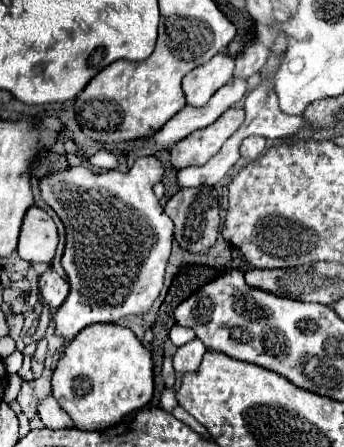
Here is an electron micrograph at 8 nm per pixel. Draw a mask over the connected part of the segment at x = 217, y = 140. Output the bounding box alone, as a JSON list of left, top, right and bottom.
[170,108,244,170]

